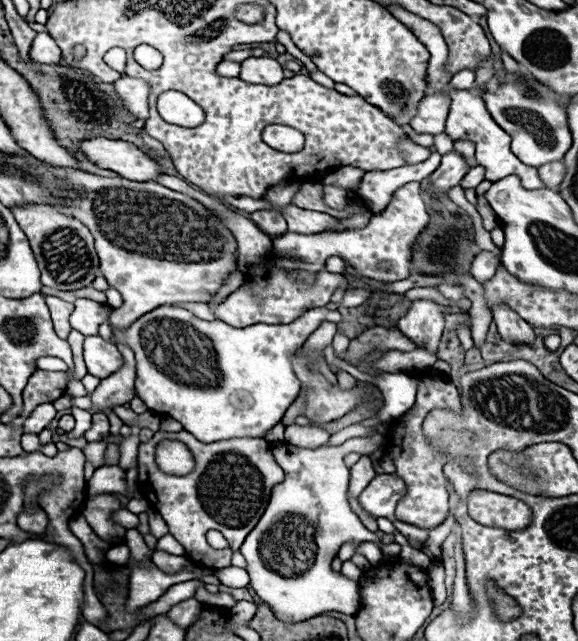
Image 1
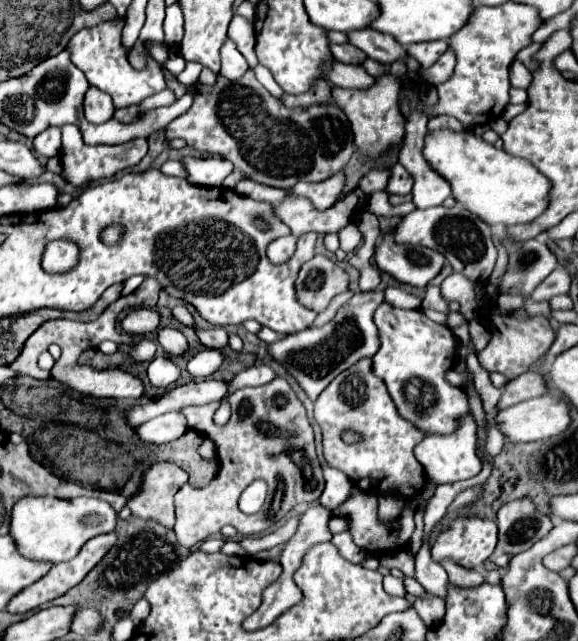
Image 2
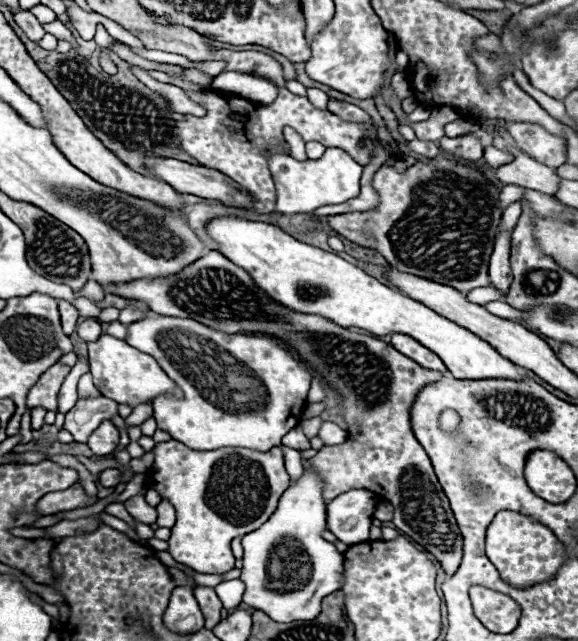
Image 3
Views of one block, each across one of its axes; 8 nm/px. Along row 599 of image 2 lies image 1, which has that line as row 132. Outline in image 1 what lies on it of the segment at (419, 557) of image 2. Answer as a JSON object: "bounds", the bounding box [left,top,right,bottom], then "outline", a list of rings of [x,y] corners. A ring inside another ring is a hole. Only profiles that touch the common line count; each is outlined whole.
{"bounds":[434,132,452,154],"outline":[[[442,132],[442,134],[434,136],[434,146],[436,146],[436,150],[440,154],[446,154],[448,150],[452,150],[452,140],[450,140],[450,136],[446,132]]]}

